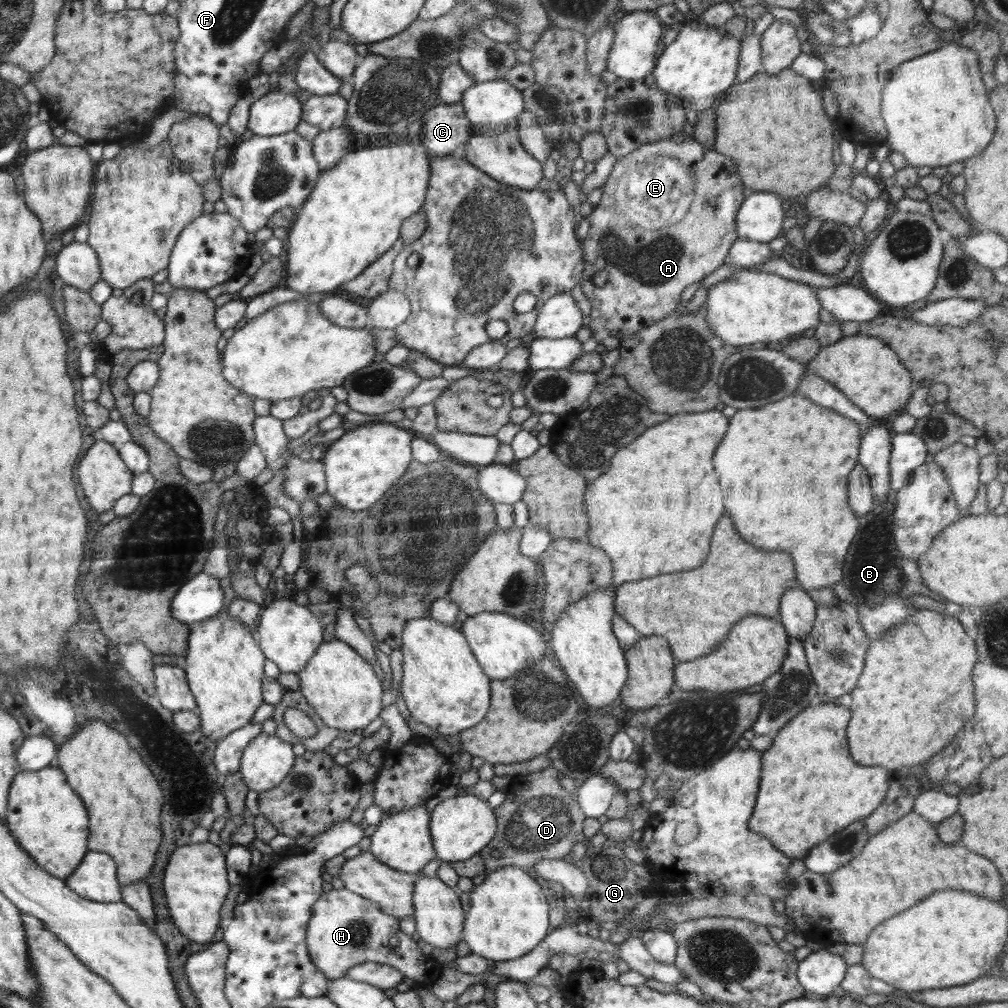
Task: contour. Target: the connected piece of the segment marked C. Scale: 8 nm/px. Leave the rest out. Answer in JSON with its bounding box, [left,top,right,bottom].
[421,101,472,157]

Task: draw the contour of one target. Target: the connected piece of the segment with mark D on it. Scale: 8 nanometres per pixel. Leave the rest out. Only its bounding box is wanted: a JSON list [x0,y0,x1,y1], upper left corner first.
[472,766,587,930]

